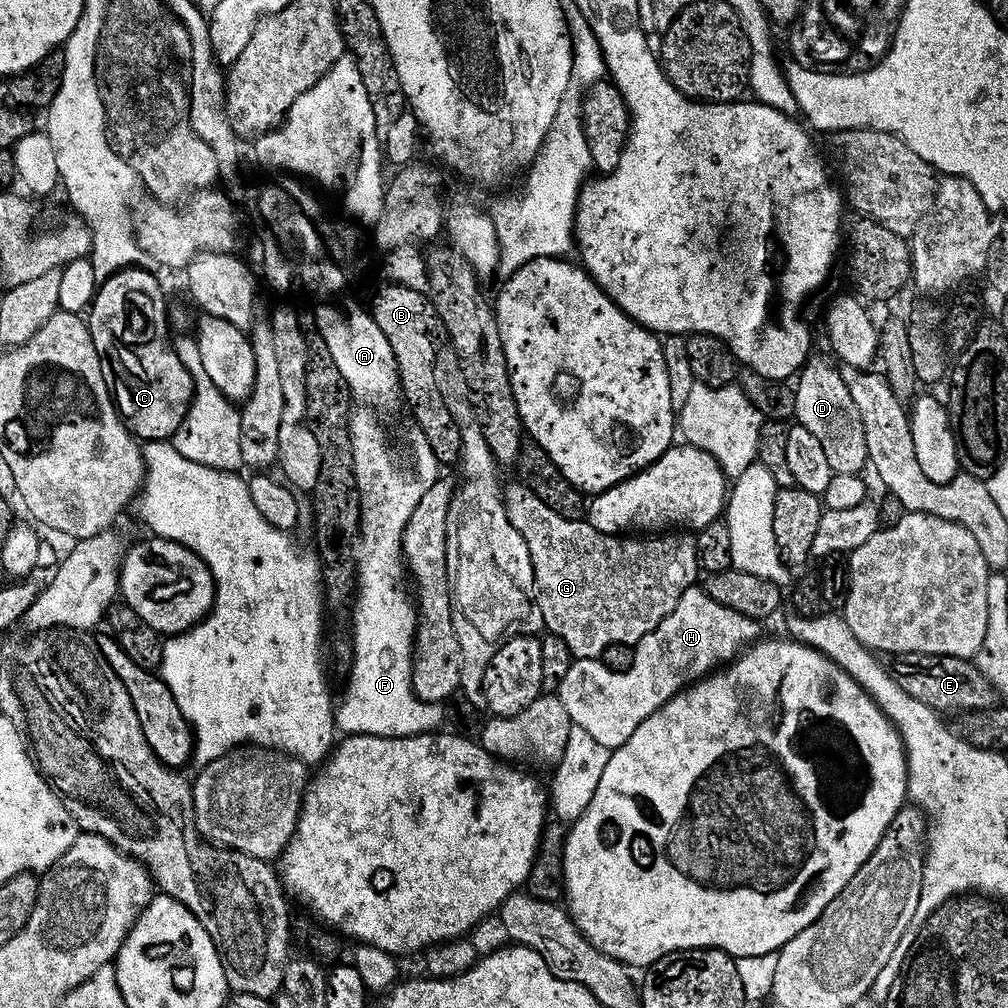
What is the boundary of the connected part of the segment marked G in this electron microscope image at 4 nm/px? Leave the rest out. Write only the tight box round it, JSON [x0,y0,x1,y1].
[506,491,701,660]

